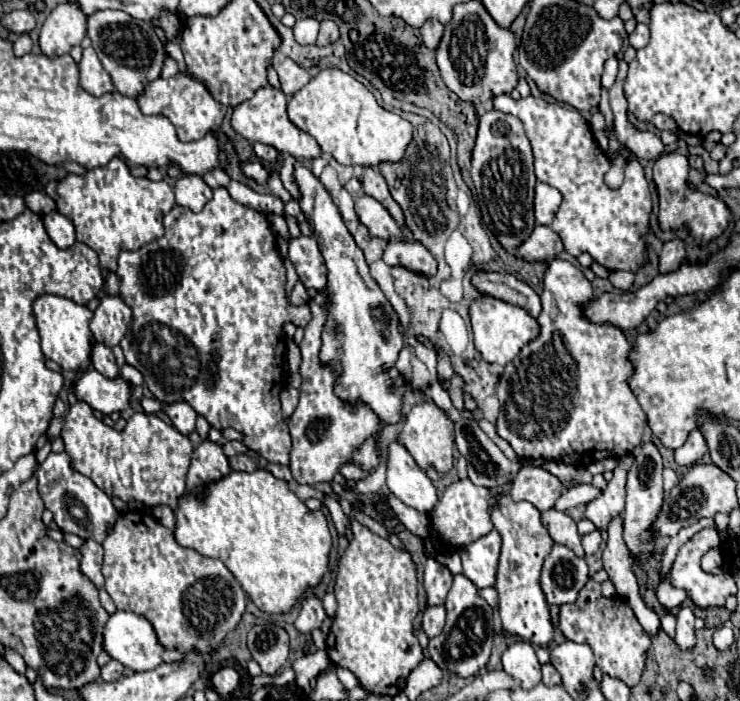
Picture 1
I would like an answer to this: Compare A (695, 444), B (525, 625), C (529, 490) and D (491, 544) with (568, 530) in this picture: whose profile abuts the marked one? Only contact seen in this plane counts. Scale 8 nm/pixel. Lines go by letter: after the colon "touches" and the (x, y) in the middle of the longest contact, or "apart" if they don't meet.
A: apart
B: touches (545, 528)
C: touches (547, 508)
D: apart

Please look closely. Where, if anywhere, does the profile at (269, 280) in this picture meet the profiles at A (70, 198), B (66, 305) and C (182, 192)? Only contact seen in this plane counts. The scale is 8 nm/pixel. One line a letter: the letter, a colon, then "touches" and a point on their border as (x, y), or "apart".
A: touches (147, 242)
B: apart
C: touches (202, 207)

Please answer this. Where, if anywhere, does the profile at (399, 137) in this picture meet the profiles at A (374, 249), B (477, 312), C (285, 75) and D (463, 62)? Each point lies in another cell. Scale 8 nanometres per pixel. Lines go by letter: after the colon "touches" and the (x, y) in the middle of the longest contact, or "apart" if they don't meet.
A: apart
B: apart
C: touches (301, 88)
D: apart

